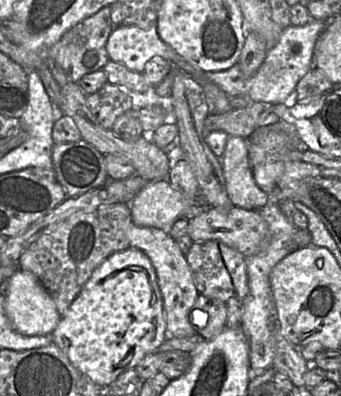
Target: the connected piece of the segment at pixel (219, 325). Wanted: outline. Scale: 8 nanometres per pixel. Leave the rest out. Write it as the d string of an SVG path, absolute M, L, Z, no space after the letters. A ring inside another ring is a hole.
M199 294L192 310L201 310L208 314L207 323L199 327L195 325L195 318L191 315L191 311L189 313L192 326L204 339L212 339L226 328L227 308L222 301Z

